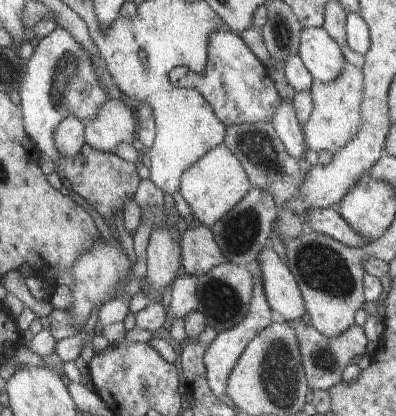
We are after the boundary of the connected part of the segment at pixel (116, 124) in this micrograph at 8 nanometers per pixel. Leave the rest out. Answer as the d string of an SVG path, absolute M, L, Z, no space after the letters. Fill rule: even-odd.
M108 99L96 117L84 124L84 140L96 150L112 153L122 142L133 143L136 125L134 104L126 99Z

